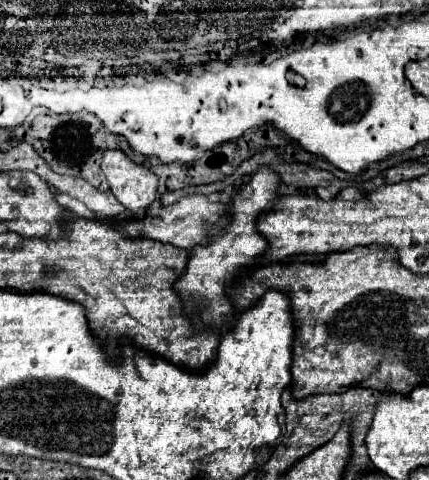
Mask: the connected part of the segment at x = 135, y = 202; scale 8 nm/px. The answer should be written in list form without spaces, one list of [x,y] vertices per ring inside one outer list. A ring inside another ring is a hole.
[[[105,150],[101,170],[109,182],[109,190],[131,212],[147,208],[157,194],[157,176],[131,162],[121,150]]]

